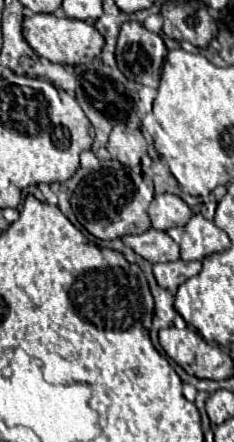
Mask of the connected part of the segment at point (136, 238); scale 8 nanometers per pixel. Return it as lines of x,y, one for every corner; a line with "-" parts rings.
148,229
146,233
140,233
140,235
124,235
122,241
150,263
180,259
180,247
166,231

